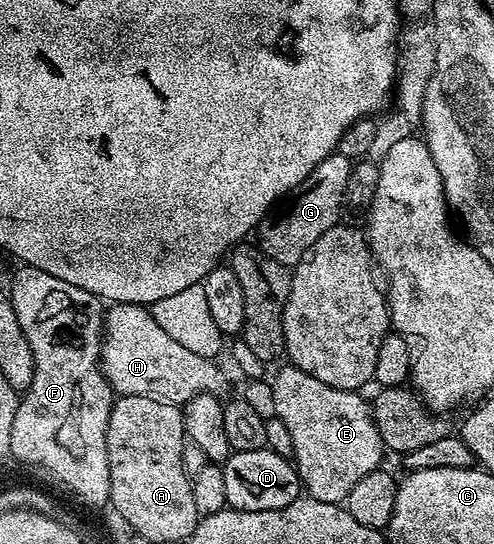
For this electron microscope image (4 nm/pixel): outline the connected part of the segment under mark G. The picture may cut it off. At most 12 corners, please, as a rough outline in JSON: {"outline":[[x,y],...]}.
{"outline":[[324,157],[256,228],[292,269],[340,221],[352,159]]}

